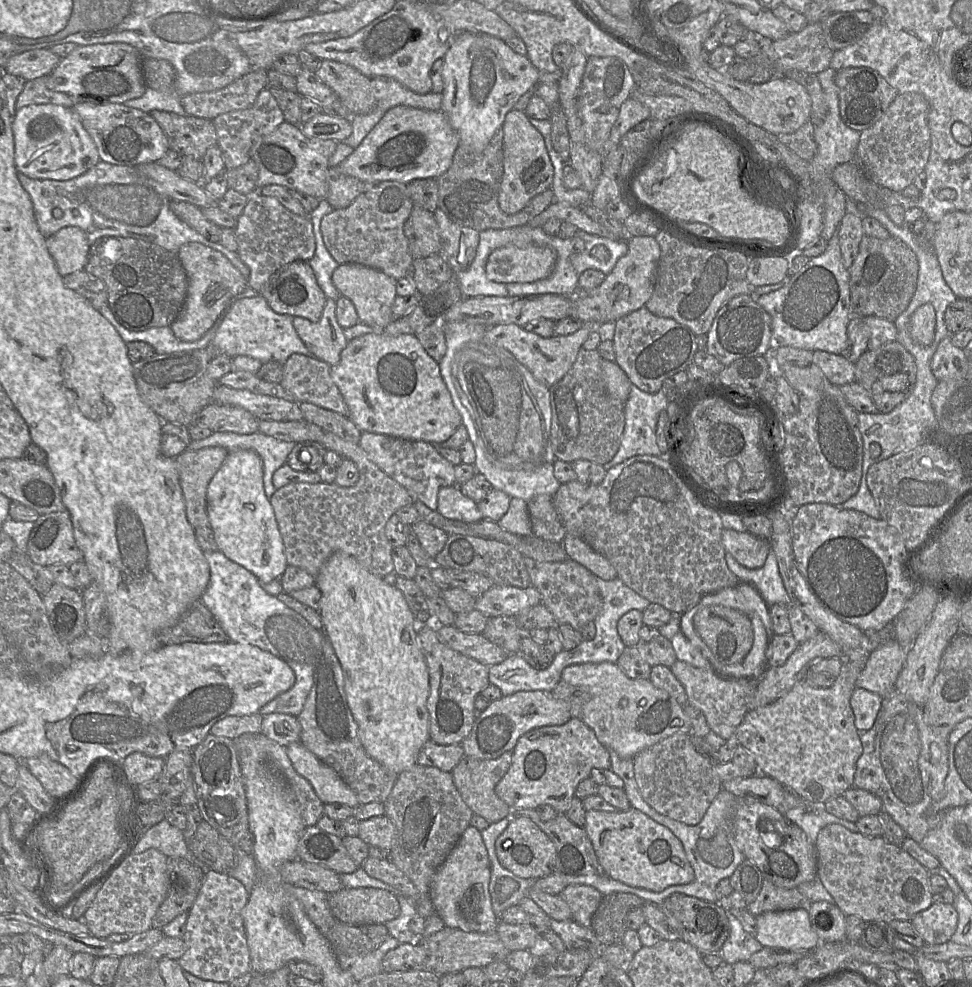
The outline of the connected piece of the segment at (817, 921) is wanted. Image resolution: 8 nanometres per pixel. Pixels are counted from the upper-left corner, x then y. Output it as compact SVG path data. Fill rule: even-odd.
M812 902L808 910L813 930L820 942L836 942L846 939L846 915L835 903Z

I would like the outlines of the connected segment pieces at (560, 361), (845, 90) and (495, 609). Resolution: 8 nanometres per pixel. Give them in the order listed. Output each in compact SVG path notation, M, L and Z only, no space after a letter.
M500 324L487 328L481 342L509 351L532 373L537 381L550 388L570 370L583 343L590 332L596 329L596 325L598 324L584 324L583 327L570 335L543 338L516 324Z
M868 67L840 69L836 73L835 83L841 119L849 128L860 133L874 125L898 95L898 91L877 71Z
M493 586L476 597L475 610L490 618L515 616L541 603L539 591L531 586L517 588L513 586Z

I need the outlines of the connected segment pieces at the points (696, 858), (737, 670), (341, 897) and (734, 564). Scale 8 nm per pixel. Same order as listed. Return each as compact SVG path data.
M722 789L710 804L702 820L694 826L690 826L664 816L658 812L652 819L667 827L682 843L686 857L691 864L695 878L691 883L671 885L661 892L653 892L643 888L629 886L615 880L608 875L563 875L563 881L567 885L588 885L596 888L603 896L614 892L628 892L654 904L661 904L673 893L682 893L709 902L717 902L715 888L718 882L724 878L730 878L737 866L745 859L743 853L736 845L733 829L733 818L737 809L737 798L733 793Z
M758 615L747 616L752 623L752 648L741 663L723 666L724 670L721 670L722 675L748 679L760 673L763 668L768 651L767 630L761 623Z
M343 887L328 894L333 916L348 925L384 924L400 914L396 895L387 890Z
M770 550L764 565L758 569L748 569L740 565L728 552L725 560L730 571L741 583L748 583L751 590L770 607L774 604L790 605L790 599L778 571L777 559Z

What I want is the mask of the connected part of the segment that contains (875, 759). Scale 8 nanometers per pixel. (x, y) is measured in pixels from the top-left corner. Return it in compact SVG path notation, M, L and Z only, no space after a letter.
M895 689L883 697L873 727L861 733L863 752L857 761L853 782L853 787L878 796L883 803L882 811L888 813L903 828L907 837L918 844L931 830L927 822L927 810L940 799L949 771L949 737L935 733L924 721L923 712L923 707L910 702Z

